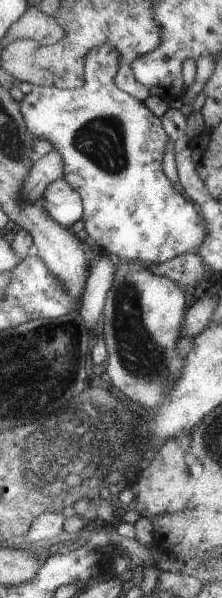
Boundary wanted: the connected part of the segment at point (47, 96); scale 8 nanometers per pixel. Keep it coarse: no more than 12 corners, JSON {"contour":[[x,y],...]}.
{"contour":[[88,52],[84,87],[21,108],[64,157],[102,252],[159,265],[206,221],[164,175],[170,136]]}

